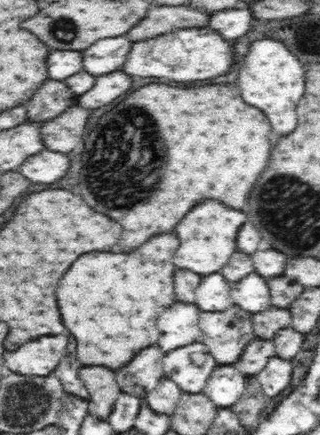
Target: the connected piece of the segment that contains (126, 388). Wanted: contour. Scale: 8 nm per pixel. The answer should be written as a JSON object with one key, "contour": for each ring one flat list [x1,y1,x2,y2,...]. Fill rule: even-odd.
{"contour":[[153,345,135,355,129,365,115,371,122,392,144,398,164,378,163,351]]}

